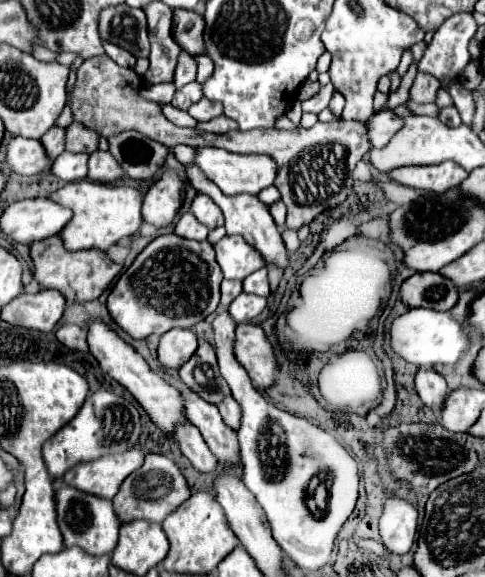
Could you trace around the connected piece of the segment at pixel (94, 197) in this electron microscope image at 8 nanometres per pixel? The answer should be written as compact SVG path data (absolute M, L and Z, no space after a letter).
M74 181L50 195L56 203L70 207L74 211L72 221L60 231L66 247L70 251L80 249L102 249L106 251L122 237L132 237L140 225L142 217L142 191L130 183L94 183L94 181Z

